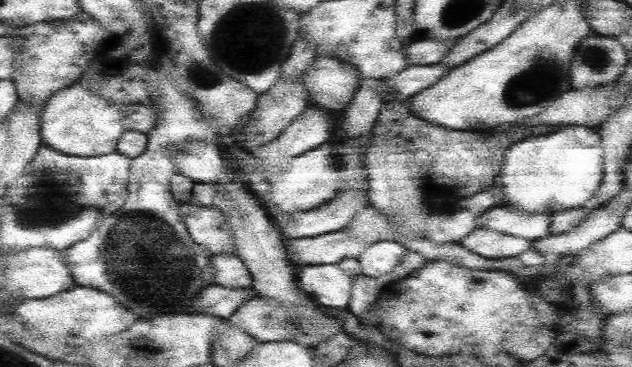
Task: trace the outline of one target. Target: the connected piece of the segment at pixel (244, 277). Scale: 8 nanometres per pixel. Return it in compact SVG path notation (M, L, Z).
M214 254L210 259L210 264L202 270L202 276L210 280L212 285L251 289L252 275L240 257L235 254Z

